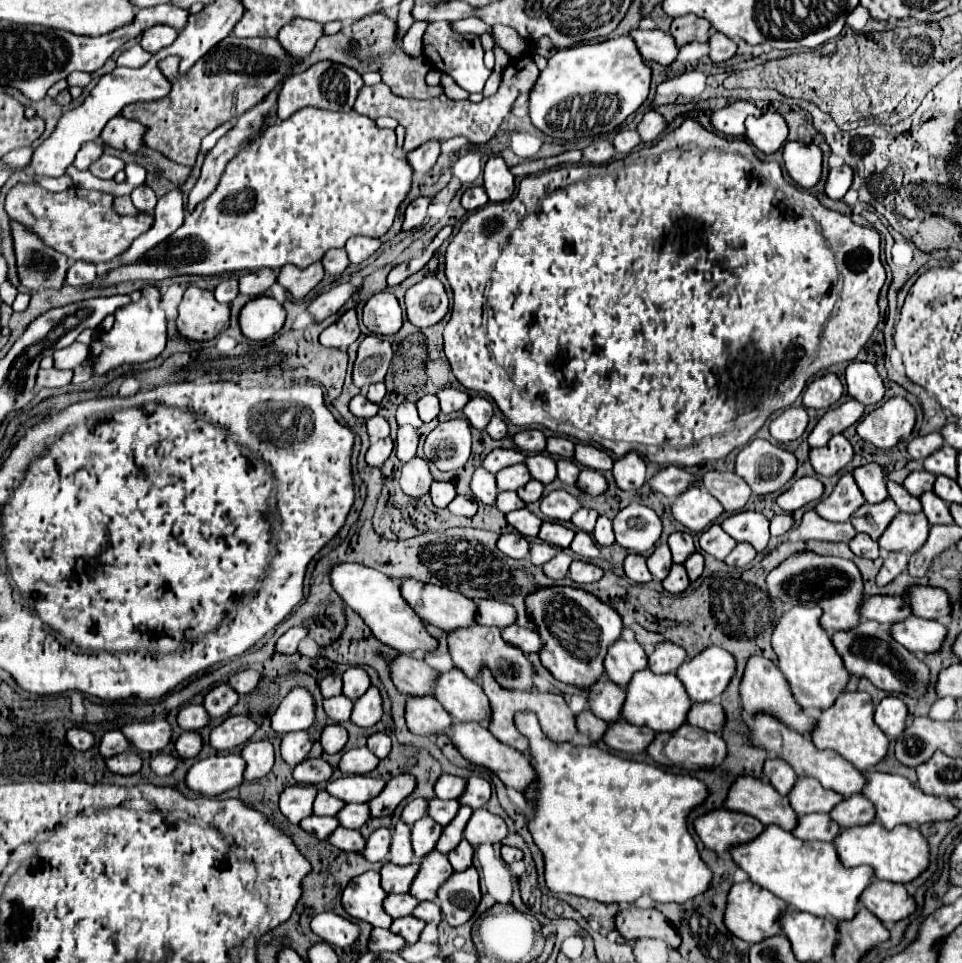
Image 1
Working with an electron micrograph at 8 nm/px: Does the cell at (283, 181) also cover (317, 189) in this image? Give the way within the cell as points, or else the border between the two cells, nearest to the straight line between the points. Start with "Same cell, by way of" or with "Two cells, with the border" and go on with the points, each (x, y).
Same cell, by way of (300, 182)

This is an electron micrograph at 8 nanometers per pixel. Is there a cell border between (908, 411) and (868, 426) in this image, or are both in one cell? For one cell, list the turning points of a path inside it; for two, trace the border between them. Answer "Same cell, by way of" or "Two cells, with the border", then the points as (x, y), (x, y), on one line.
Same cell, by way of (873, 417)

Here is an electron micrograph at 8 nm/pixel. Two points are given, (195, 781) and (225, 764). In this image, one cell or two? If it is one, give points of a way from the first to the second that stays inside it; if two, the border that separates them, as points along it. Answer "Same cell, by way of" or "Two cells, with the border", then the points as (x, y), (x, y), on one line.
Same cell, by way of (210, 776)

